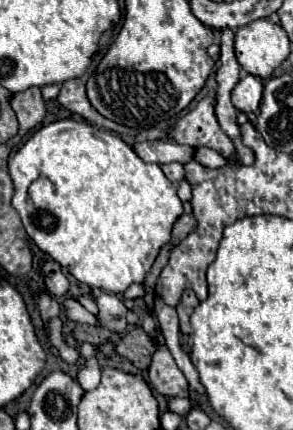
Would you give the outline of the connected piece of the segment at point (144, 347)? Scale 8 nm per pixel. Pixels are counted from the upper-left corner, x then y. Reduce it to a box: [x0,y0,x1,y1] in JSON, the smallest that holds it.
[115,327,163,371]

